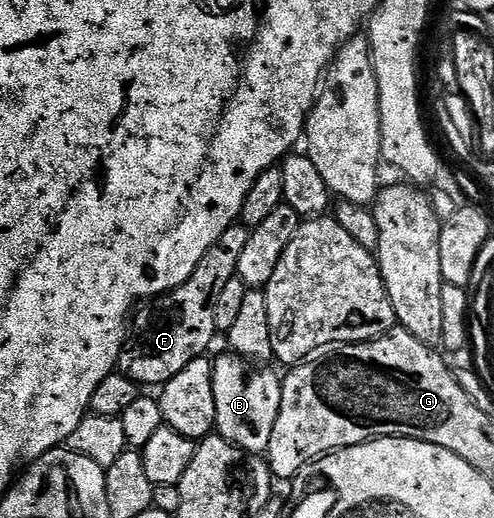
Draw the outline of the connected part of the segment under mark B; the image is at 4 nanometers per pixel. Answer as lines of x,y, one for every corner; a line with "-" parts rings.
225,355
212,360
212,394
216,394
214,427
217,435
247,454
264,454
268,450
268,442
272,442
272,430
276,430
276,418
280,414
282,380
274,372
254,372
246,377
247,361
241,356

